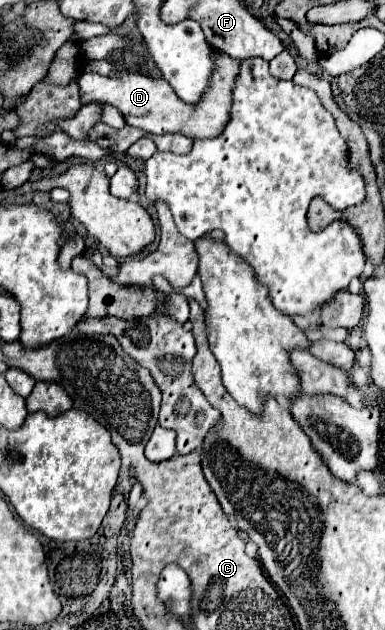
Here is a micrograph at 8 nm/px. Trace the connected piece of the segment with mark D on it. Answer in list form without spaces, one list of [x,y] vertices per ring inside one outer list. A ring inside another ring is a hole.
[[[214,53],[214,61],[218,69],[214,71],[210,89],[206,91],[206,97],[198,103],[198,107],[186,105],[176,97],[176,93],[170,89],[170,85],[164,79],[146,77],[142,73],[132,71],[120,71],[116,77],[104,77],[98,73],[82,73],[78,77],[80,85],[80,97],[82,103],[100,103],[100,105],[112,105],[118,111],[122,111],[128,125],[138,127],[146,133],[164,135],[164,133],[182,133],[186,137],[214,137],[226,127],[226,119],[230,115],[230,89],[234,83],[234,77],[238,73],[238,61],[232,57],[226,57],[224,53]]]

